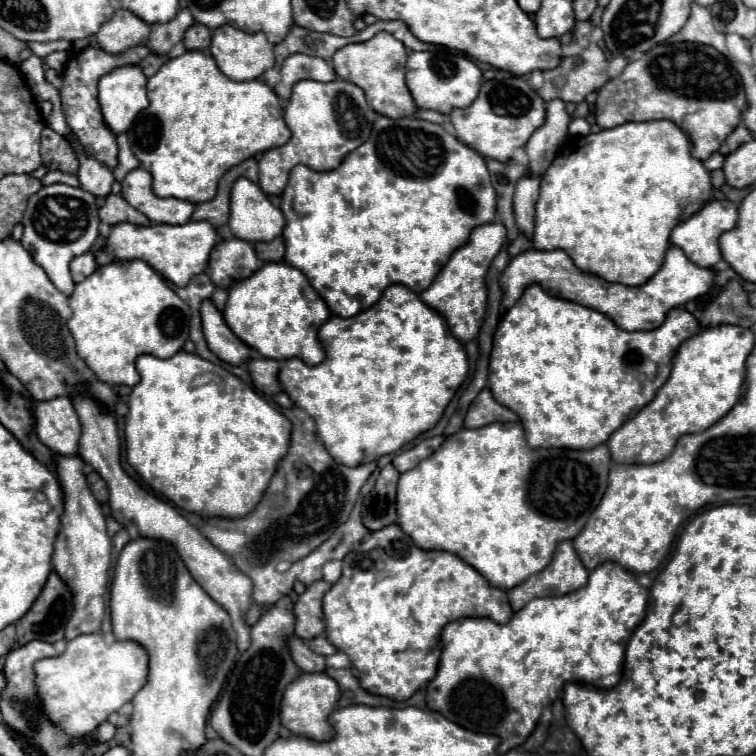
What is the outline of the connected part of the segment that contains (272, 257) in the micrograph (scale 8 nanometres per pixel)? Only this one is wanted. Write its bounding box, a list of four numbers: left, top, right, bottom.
[253,236,285,262]

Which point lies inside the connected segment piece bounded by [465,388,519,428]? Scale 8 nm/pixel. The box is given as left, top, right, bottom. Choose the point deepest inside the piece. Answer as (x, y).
(484, 409)

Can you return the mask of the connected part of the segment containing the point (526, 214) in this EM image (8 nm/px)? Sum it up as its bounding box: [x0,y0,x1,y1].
[513,176,539,242]

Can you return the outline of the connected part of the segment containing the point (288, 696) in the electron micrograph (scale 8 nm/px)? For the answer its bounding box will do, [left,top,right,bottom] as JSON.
[281,674,339,742]

